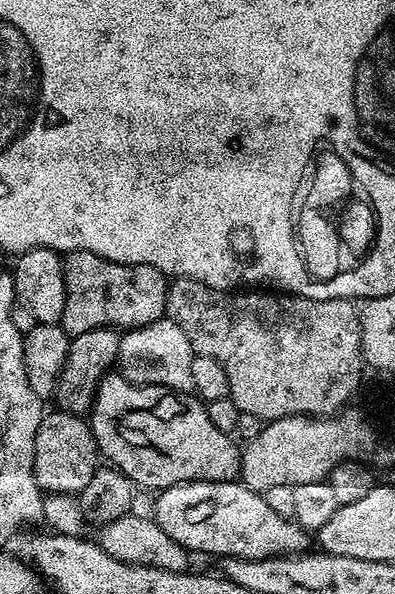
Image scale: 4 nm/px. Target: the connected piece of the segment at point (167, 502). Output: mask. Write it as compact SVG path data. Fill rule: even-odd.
M192 480L190 484L176 484L162 488L156 493L157 501L153 504L152 519L170 538L175 538L179 546L188 548L190 553L210 552L220 558L239 560L266 560L272 556L296 556L304 553L311 544L311 536L306 529L299 527L290 517L275 514L267 506L264 495L253 492L240 482L231 480Z

